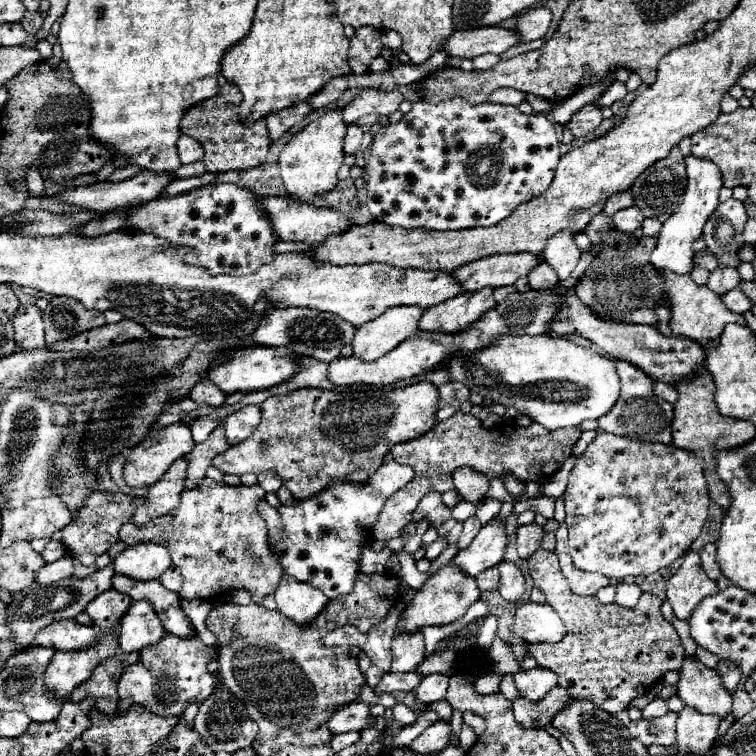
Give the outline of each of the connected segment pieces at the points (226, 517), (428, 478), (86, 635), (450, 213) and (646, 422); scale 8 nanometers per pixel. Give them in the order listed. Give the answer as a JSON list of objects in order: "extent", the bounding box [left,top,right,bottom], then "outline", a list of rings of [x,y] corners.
[{"extent":[118,478,282,604],"outline":[[[204,478],[196,488],[192,490],[184,490],[182,492],[182,500],[180,506],[174,508],[170,514],[164,514],[152,522],[148,522],[145,526],[140,524],[124,524],[120,528],[118,540],[124,542],[126,546],[134,546],[140,542],[154,542],[154,544],[162,544],[168,548],[170,556],[172,556],[172,564],[180,568],[182,576],[184,576],[184,584],[182,590],[178,592],[180,598],[184,600],[222,600],[226,594],[230,594],[236,588],[244,588],[250,590],[254,596],[254,602],[260,604],[262,596],[272,594],[276,590],[276,584],[282,578],[280,566],[276,564],[276,560],[272,560],[272,552],[268,552],[268,530],[266,530],[266,522],[262,520],[260,512],[256,510],[258,502],[264,498],[264,490],[254,484],[254,486],[230,486],[226,482],[214,482],[210,478]]]},{"extent":[372,412,580,540],"outline":[[[456,412],[446,422],[438,422],[432,430],[428,430],[424,436],[418,436],[416,440],[408,440],[408,444],[394,444],[392,446],[392,458],[400,464],[414,466],[414,478],[403,488],[395,492],[384,504],[376,524],[372,526],[374,540],[390,540],[396,538],[398,532],[412,522],[412,514],[422,500],[422,496],[430,490],[446,492],[452,488],[450,474],[460,466],[470,466],[486,478],[502,478],[506,470],[512,470],[512,474],[522,480],[546,480],[552,476],[572,454],[574,442],[580,438],[578,428],[564,428],[556,432],[548,432],[540,424],[530,424],[528,428],[520,426],[502,426],[496,430],[488,430],[478,422],[476,416]]]},{"extent":[34,620,100,650],"outline":[[[58,620],[42,628],[34,644],[50,646],[56,650],[80,650],[92,646],[100,636],[100,630],[94,626],[82,626],[76,620]]]},{"extent":[366,96,560,230],"outline":[[[460,96],[438,104],[418,100],[400,122],[384,124],[372,138],[366,166],[366,206],[376,220],[402,228],[462,230],[492,226],[512,214],[524,200],[532,200],[550,188],[560,160],[554,126],[546,114],[522,114],[508,104],[468,104]]]},{"extent":[598,360,672,444],"outline":[[[624,360],[616,362],[616,372],[618,372],[620,382],[622,382],[620,398],[608,414],[598,418],[600,430],[610,432],[610,434],[618,434],[618,436],[628,436],[632,440],[650,440],[650,442],[670,444],[670,440],[672,440],[672,434],[670,434],[672,406],[654,396],[654,392],[652,392],[654,382],[640,368],[624,362]]]}]

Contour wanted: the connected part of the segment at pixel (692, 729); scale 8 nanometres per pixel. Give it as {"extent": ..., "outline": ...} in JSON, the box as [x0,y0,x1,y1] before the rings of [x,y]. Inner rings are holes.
{"extent":[676,706,720,754],"outline":[[[684,706],[684,710],[678,714],[678,724],[676,724],[678,752],[684,754],[706,752],[718,734],[718,726],[720,726],[720,716],[708,716],[696,712],[694,708]]]}

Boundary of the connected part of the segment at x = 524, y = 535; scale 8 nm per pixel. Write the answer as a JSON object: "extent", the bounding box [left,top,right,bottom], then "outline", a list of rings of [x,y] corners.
{"extent":[516,524,544,558],"outline":[[[538,524],[520,526],[517,528],[516,536],[516,548],[518,554],[520,554],[522,558],[528,558],[528,556],[532,556],[532,554],[540,548],[544,530],[542,530],[542,526],[538,526]]]}

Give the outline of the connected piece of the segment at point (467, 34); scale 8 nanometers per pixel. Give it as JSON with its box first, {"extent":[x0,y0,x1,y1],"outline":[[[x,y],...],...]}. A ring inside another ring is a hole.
{"extent":[444,26,520,58],"outline":[[[488,26],[488,28],[474,28],[474,30],[456,30],[446,40],[444,50],[450,56],[460,58],[476,58],[480,54],[502,54],[508,48],[520,44],[520,36],[512,28]]]}

